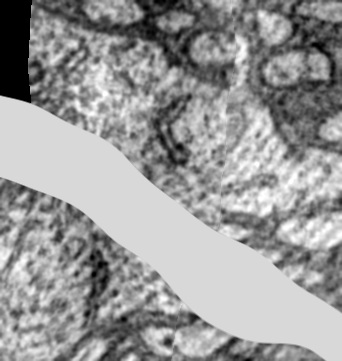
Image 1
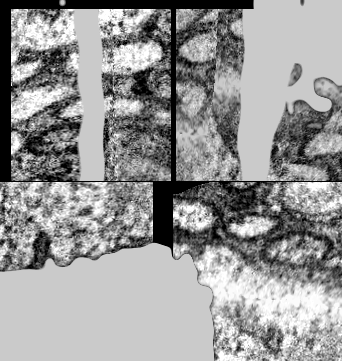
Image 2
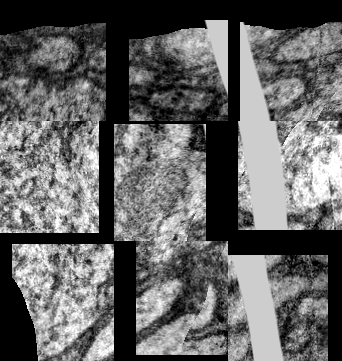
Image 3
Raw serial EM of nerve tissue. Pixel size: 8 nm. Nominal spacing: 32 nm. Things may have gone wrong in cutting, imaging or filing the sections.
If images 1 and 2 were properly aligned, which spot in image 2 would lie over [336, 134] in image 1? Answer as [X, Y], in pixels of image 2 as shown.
[315, 152]

